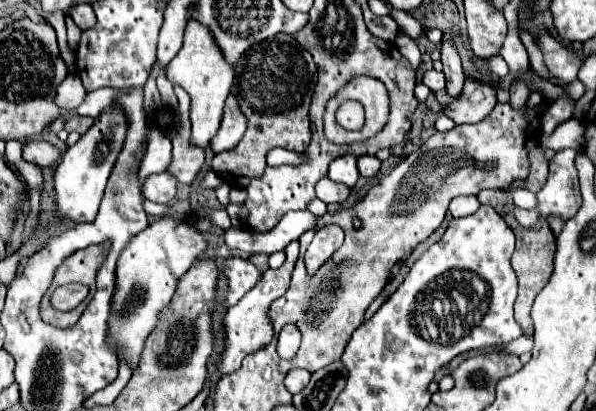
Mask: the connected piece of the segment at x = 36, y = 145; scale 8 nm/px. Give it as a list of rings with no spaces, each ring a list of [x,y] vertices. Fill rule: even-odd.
[[[29,140],[23,146],[23,160],[33,162],[37,166],[51,166],[59,156],[59,150],[43,140]]]

